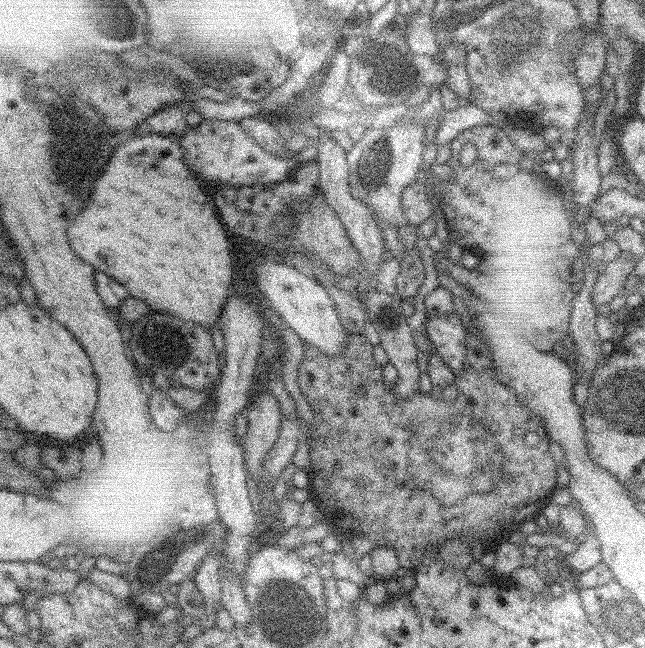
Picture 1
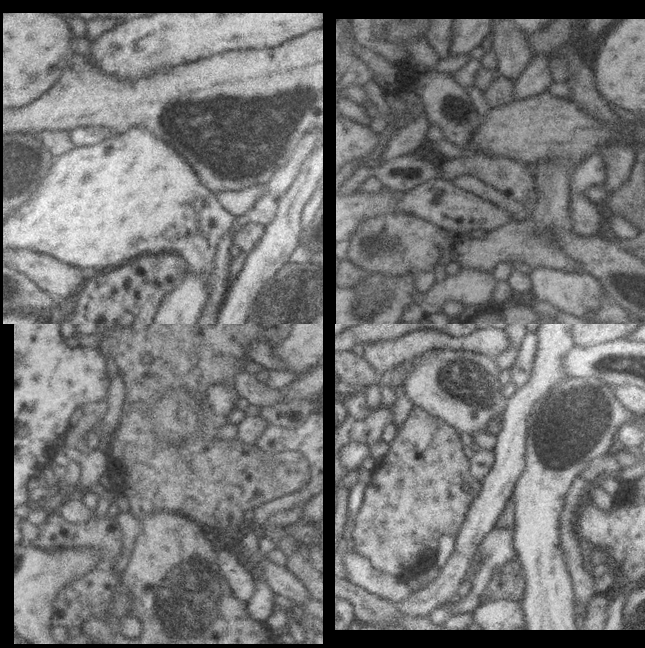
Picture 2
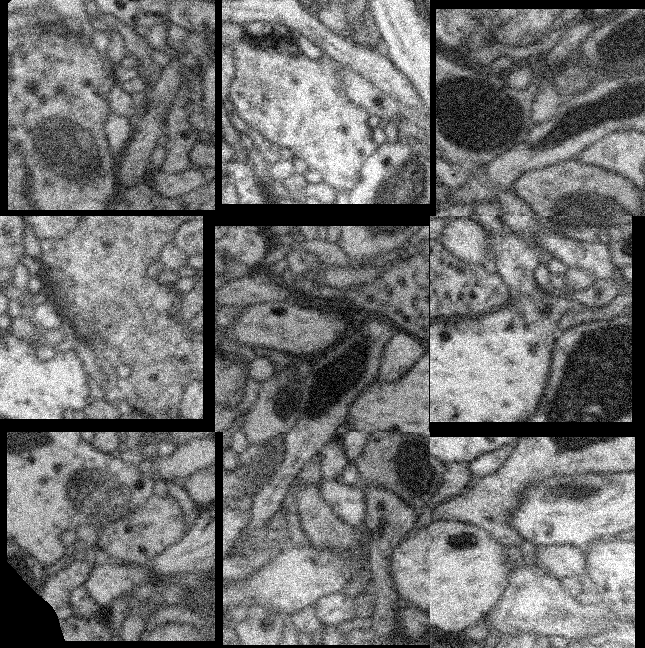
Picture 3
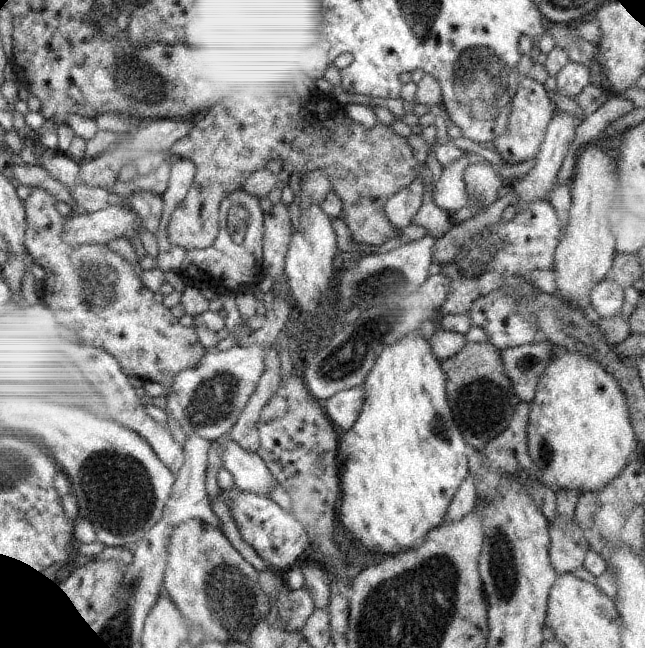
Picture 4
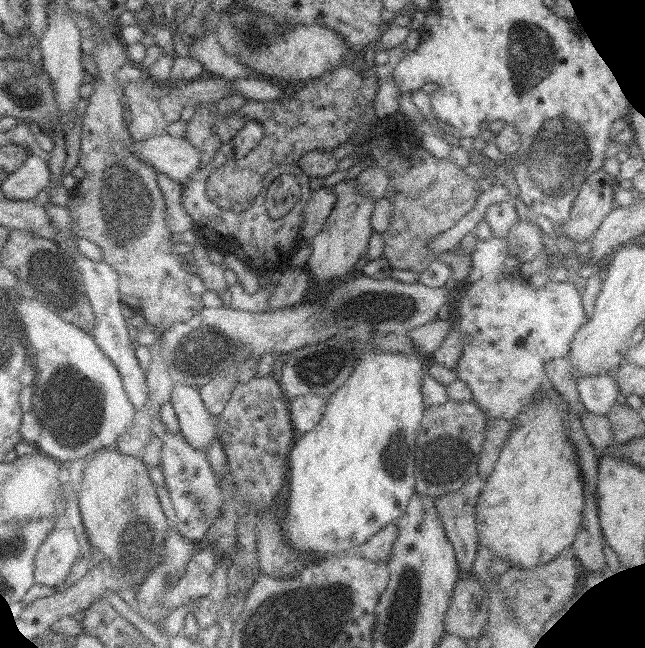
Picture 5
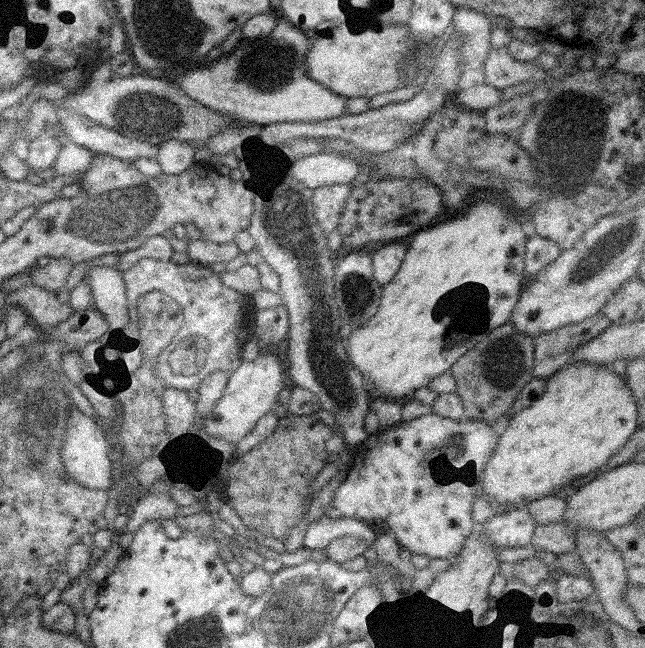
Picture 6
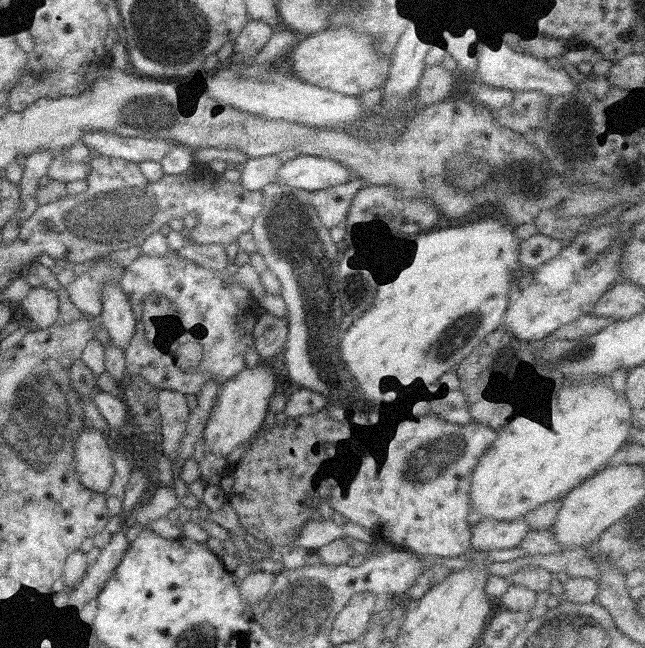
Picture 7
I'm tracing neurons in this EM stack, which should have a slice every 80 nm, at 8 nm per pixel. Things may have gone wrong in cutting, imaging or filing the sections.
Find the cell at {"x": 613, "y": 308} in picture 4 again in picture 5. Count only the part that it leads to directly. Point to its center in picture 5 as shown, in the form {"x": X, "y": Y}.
{"x": 597, "y": 392}

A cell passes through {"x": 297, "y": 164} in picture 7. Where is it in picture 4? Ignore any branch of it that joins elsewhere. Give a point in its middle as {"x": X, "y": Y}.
{"x": 251, "y": 474}

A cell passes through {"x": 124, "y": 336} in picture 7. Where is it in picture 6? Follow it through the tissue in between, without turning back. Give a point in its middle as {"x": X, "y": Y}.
{"x": 105, "y": 285}

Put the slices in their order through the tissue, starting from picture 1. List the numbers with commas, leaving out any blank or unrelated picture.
1, 2, 3, 4, 5, 6, 7

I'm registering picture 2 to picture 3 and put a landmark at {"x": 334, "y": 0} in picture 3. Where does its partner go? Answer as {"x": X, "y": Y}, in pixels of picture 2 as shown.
{"x": 491, "y": 575}

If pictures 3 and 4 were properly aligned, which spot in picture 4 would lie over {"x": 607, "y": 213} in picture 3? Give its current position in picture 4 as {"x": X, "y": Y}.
{"x": 225, "y": 612}

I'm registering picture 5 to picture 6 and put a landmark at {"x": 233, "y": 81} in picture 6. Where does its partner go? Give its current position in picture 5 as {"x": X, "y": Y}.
{"x": 68, "y": 371}

